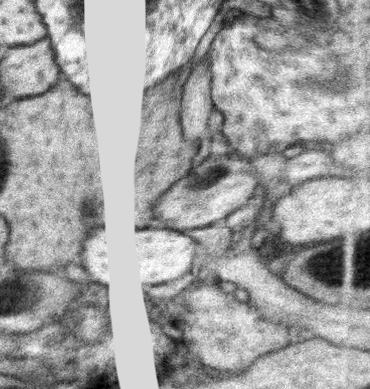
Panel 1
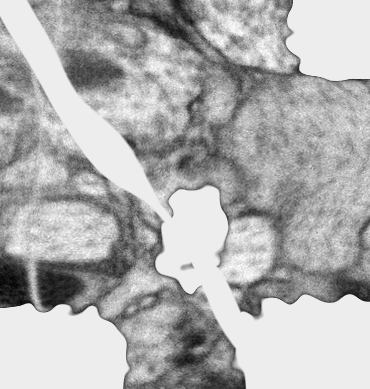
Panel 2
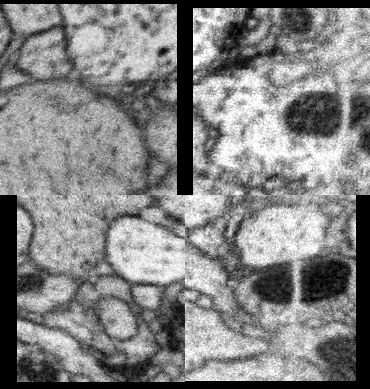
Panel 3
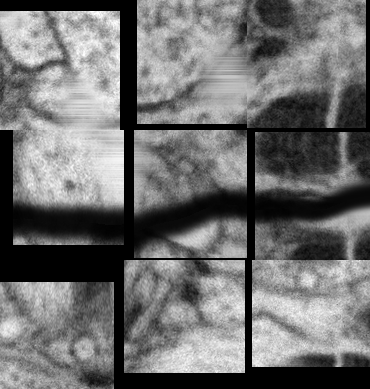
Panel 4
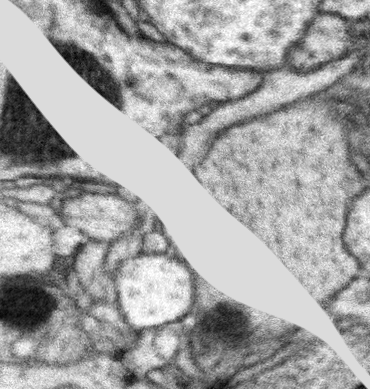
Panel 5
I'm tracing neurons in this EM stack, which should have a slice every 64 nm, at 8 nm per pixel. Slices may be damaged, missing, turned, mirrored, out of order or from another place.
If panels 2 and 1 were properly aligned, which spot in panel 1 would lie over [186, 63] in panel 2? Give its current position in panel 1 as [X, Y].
[220, 57]

